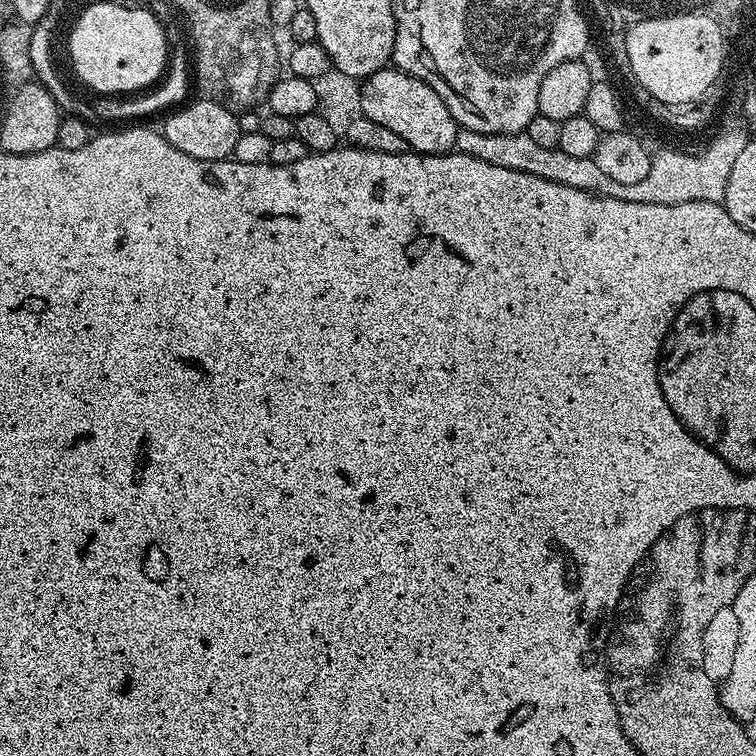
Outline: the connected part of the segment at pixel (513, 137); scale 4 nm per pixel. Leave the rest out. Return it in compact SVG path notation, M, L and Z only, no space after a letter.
M460 128L456 134L455 151L466 154L470 158L482 158L482 162L490 162L490 166L506 166L506 170L518 170L541 176L550 182L574 186L574 190L586 190L596 196L609 196L626 202L647 204L677 204L678 202L719 204L726 194L726 182L730 182L730 169L742 151L742 146L747 144L740 132L733 132L732 135L724 135L723 139L716 140L709 156L702 156L700 159L675 153L660 156L656 160L655 168L652 168L652 174L633 184L614 182L614 178L608 177L591 156L570 158L570 154L562 154L555 148L537 146L527 132L482 134L478 130Z

